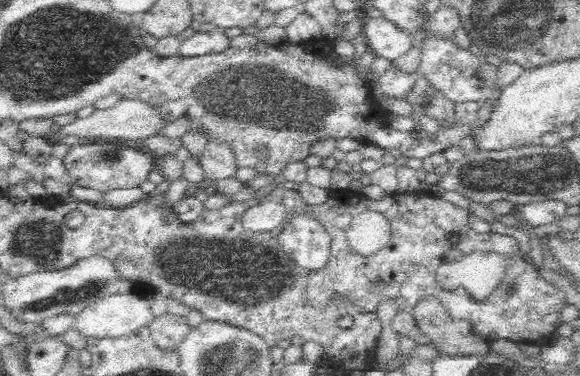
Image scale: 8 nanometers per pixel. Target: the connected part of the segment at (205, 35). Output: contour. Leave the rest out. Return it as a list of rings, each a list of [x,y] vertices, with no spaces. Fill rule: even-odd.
[[[216,27],[210,32],[197,31],[193,36],[185,38],[178,44],[177,55],[189,58],[216,53],[225,47],[229,47],[229,38],[221,27]]]

